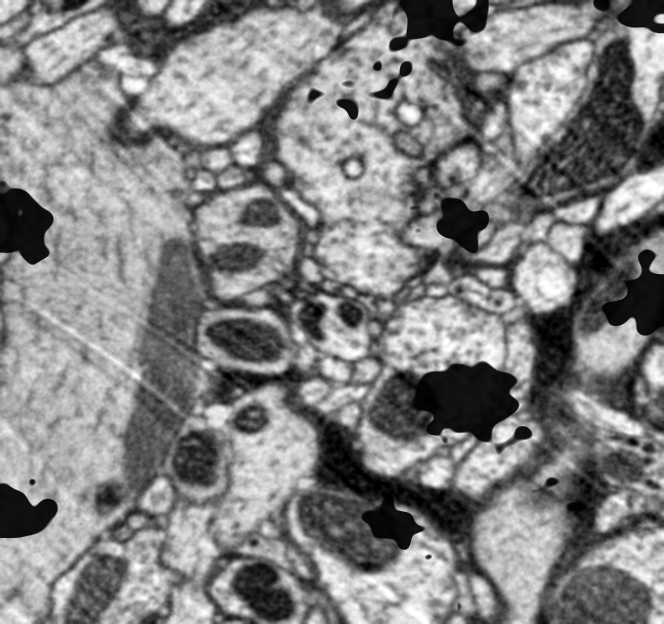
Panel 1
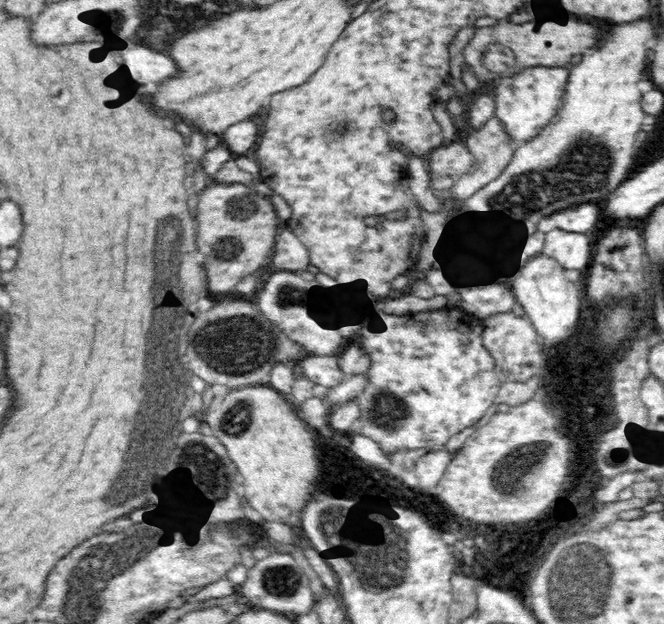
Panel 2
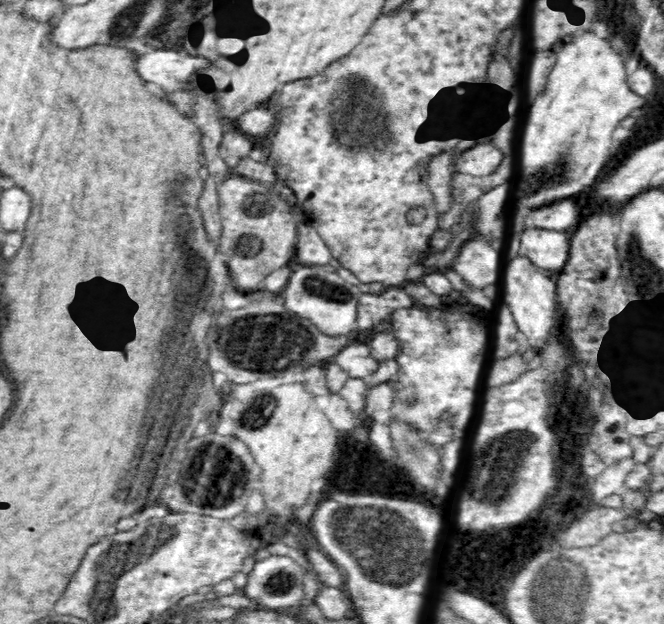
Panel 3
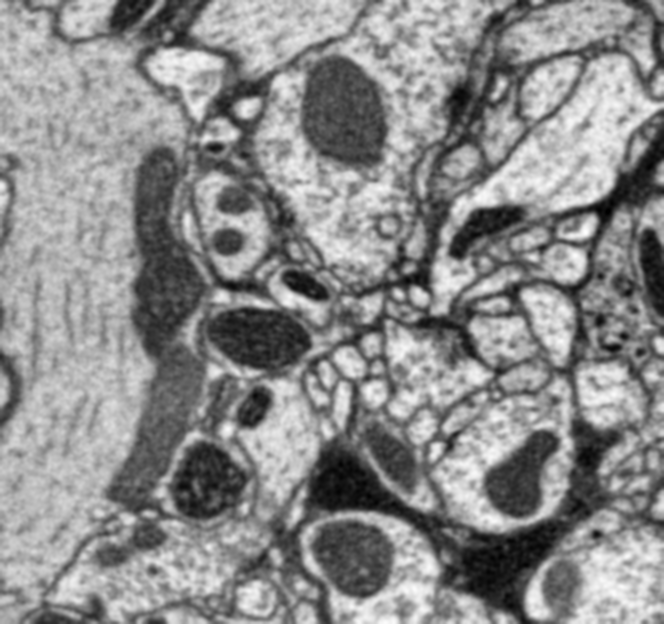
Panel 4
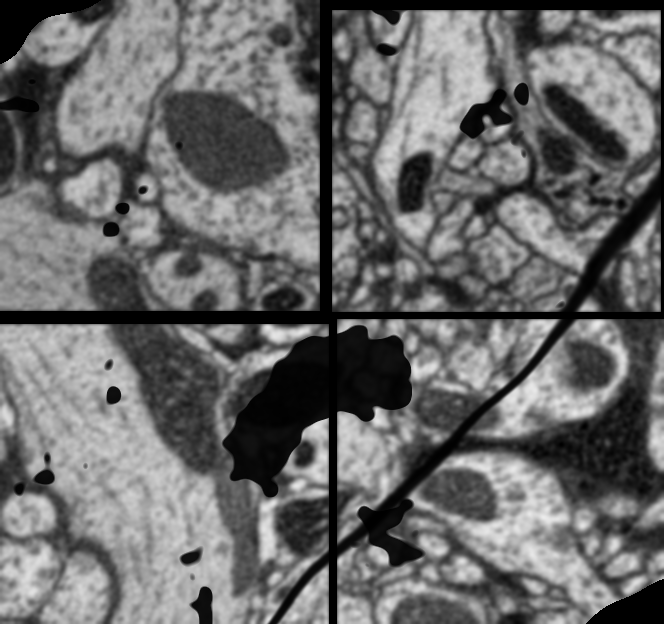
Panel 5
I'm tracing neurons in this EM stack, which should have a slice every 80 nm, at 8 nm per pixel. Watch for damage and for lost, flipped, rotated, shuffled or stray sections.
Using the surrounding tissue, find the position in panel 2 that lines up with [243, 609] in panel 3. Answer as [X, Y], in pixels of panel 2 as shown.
[244, 605]

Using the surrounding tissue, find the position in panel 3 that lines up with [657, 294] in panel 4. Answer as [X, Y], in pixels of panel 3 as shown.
[636, 281]

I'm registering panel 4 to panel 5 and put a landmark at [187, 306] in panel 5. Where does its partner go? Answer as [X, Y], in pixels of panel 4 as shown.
[205, 233]

